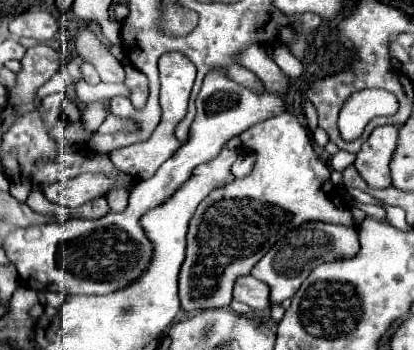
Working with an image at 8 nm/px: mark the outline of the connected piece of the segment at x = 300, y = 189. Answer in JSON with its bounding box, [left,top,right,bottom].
[179,115,355,313]

